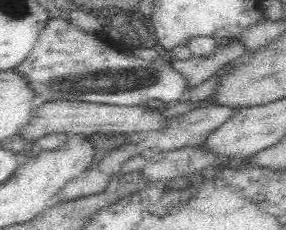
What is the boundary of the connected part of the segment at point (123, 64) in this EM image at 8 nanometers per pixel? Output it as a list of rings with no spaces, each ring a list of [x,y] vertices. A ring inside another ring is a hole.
[[[64,17],[49,18],[46,27],[40,32],[38,41],[28,57],[16,66],[26,82],[36,92],[39,103],[52,99],[76,99],[92,103],[120,106],[143,105],[148,99],[159,99],[163,105],[182,101],[187,92],[184,77],[172,70],[170,62],[156,58],[153,62],[142,60],[137,56],[126,56],[114,49],[102,37],[92,36],[76,28]]]

